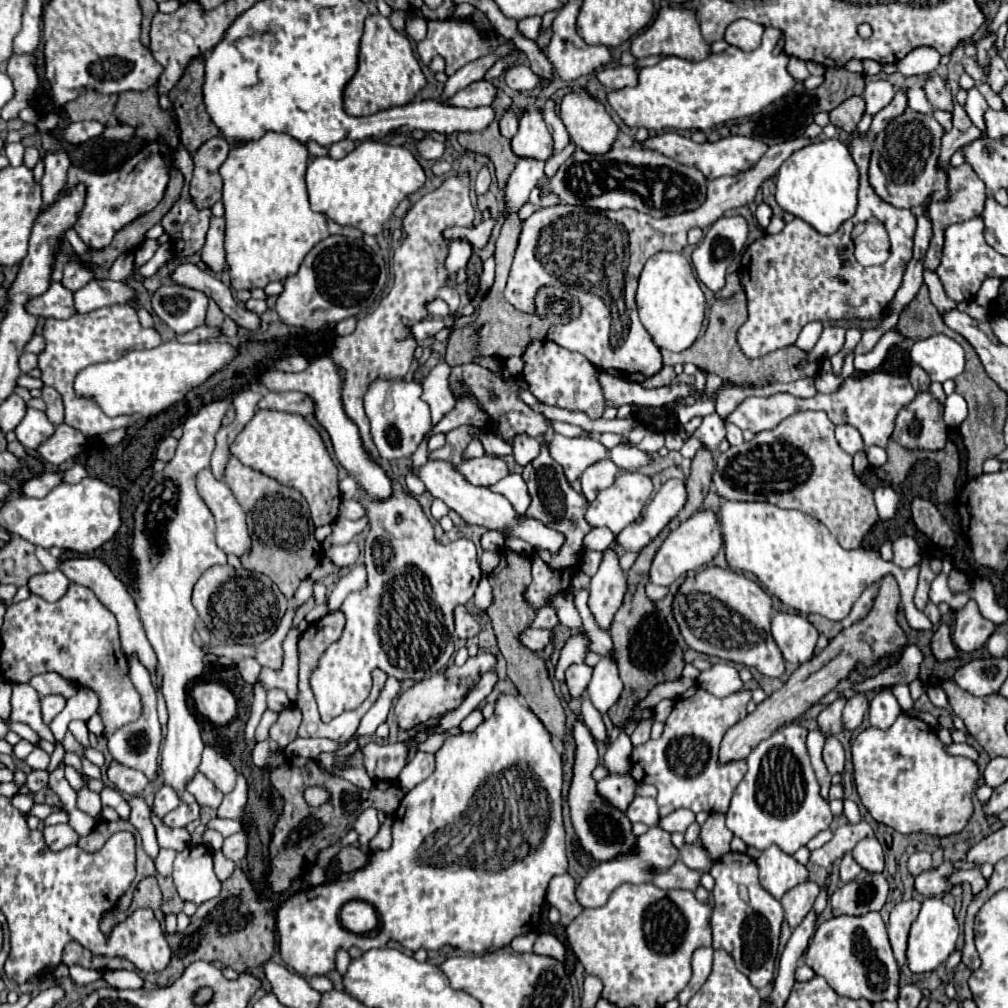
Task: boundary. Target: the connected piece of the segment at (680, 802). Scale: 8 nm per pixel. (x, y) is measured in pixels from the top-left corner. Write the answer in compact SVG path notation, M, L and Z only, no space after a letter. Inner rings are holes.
M692 685L684 691L666 719L664 733L660 739L650 739L648 743L632 751L632 771L630 775L636 783L650 783L658 789L660 817L686 807L694 813L726 813L736 785L746 773L746 761L730 761L726 765L718 763L718 749L724 733L746 717L746 705L752 693L742 689L724 699L718 699L700 685Z

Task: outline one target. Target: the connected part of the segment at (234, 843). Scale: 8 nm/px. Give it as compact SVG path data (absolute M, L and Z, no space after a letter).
M234 833L230 837L224 839L224 845L222 845L222 853L226 859L230 861L240 861L244 859L246 855L246 835L244 833Z

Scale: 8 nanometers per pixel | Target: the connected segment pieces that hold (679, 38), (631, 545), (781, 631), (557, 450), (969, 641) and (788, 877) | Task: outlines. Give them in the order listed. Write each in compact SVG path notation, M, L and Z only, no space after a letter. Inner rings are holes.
M666 5L658 11L658 17L654 19L654 23L632 41L630 51L638 59L650 57L650 55L662 55L662 57L674 55L674 57L680 57L686 61L702 61L712 53L710 45L700 35L700 25L698 25L696 13L690 9L684 9L684 7L670 7L670 5Z
M668 479L660 487L660 491L654 493L642 517L616 535L616 543L624 551L640 553L670 523L670 519L684 507L684 503L686 503L684 479Z
M776 613L772 619L772 637L788 663L806 663L814 655L818 631L806 617Z
M554 433L548 439L548 447L550 447L550 455L556 459L556 463L562 465L566 479L572 483L576 481L586 467L602 461L608 457L606 447L594 439L594 437L564 437Z
M970 599L966 607L956 613L952 641L962 653L972 653L984 646L988 637L994 633L994 629L996 625L984 619L978 611L976 601Z
M776 845L764 849L756 863L760 869L760 885L776 899L808 879L808 869Z

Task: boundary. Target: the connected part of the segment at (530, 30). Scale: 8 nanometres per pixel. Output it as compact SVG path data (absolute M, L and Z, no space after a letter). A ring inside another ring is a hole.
M526 17L522 21L518 21L518 31L530 39L536 39L540 33L540 17Z

